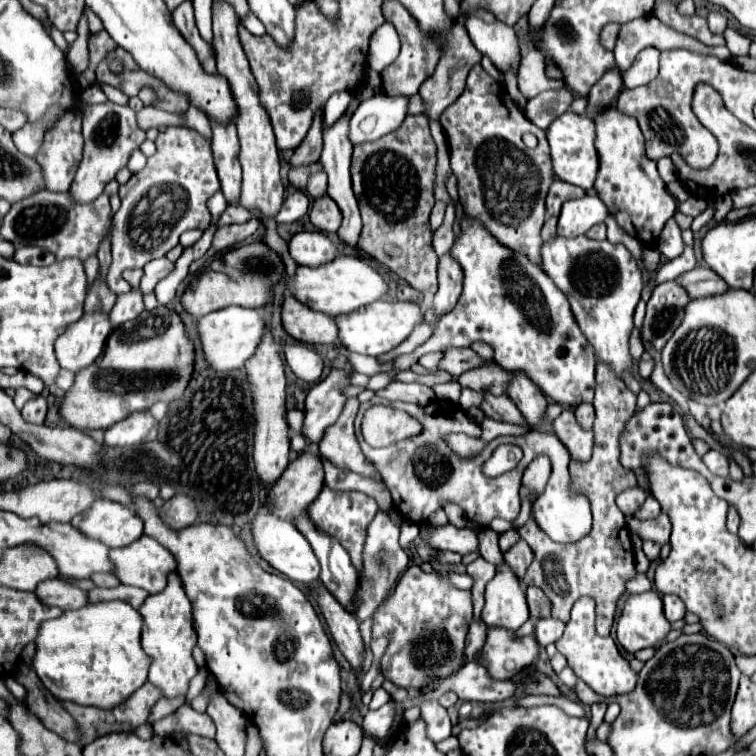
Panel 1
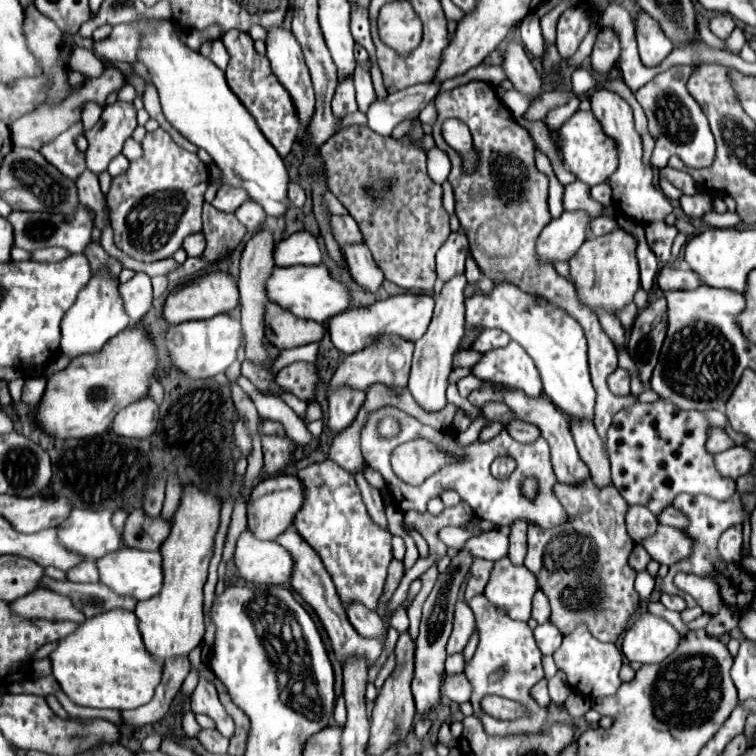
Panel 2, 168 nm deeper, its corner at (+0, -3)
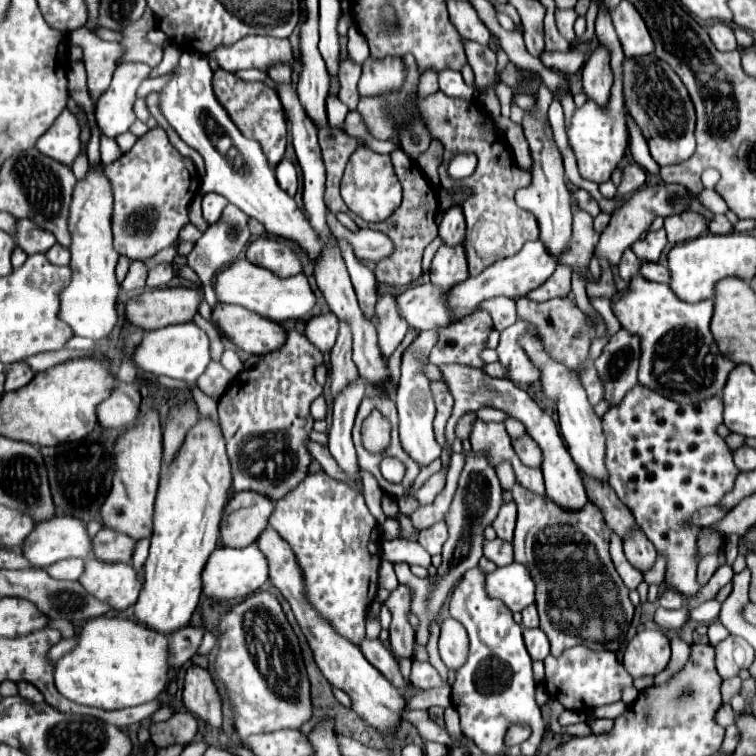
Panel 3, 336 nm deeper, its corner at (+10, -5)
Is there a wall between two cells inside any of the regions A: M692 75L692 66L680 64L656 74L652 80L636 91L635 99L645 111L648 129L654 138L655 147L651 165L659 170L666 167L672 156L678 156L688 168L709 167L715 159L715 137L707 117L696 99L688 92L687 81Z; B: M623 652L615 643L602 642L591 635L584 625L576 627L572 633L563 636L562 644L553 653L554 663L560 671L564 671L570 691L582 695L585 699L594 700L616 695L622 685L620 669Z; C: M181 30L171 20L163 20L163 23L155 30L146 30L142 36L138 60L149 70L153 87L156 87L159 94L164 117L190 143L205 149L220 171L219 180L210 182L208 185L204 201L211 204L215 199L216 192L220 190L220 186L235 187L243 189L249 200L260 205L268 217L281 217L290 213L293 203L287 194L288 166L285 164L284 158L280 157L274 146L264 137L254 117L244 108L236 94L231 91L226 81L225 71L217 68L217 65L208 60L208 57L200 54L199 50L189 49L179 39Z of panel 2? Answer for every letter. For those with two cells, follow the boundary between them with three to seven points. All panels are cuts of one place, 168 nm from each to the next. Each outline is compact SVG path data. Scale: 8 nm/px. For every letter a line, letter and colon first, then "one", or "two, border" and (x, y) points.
A: one
B: one
C: one

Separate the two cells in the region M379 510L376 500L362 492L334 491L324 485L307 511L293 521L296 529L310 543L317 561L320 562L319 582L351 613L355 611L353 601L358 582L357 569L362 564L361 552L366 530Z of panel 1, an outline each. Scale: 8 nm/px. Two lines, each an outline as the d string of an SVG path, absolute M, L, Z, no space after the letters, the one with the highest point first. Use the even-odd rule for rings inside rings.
M324 485L316 500L307 509L307 514L312 523L316 525L316 528L320 528L323 532L334 536L342 543L344 549L350 554L352 565L359 569L362 564L361 552L364 546L366 530L379 510L376 500L362 492L334 491Z
M307 511L303 512L300 517L297 517L293 523L296 529L308 540L313 553L316 554L317 561L320 562L319 582L322 582L323 586L340 602L340 605L353 613L355 611L353 601L357 589L358 572L357 568L352 565L350 554L348 554L342 543L334 538L334 536L323 532L320 528L316 528L316 525L310 520Z

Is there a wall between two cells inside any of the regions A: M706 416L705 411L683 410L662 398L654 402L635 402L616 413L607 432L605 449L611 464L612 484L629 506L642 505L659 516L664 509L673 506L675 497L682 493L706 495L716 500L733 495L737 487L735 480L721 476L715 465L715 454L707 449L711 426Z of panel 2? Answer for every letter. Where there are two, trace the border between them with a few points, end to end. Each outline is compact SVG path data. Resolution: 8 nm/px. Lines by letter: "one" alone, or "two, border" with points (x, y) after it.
A: one

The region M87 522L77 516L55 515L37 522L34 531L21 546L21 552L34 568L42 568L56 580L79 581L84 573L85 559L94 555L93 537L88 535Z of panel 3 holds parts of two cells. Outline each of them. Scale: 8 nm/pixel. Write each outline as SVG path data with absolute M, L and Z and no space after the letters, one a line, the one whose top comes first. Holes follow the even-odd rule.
M55 515L51 516L51 519L37 522L34 531L20 544L23 557L26 557L34 568L42 569L64 559L91 558L94 555L93 537L88 535L86 523L85 520L70 515Z
M70 558L45 567L46 573L56 580L79 581L84 573L85 560Z

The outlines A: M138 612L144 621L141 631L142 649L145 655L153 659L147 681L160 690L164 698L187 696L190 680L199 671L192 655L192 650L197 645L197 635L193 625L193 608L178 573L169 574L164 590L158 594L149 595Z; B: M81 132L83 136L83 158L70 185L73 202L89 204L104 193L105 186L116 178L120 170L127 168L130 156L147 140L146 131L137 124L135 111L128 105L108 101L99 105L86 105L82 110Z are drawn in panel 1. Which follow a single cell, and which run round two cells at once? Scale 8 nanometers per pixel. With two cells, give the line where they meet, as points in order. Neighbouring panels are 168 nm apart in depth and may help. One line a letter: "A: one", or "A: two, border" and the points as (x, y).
A: one
B: one

